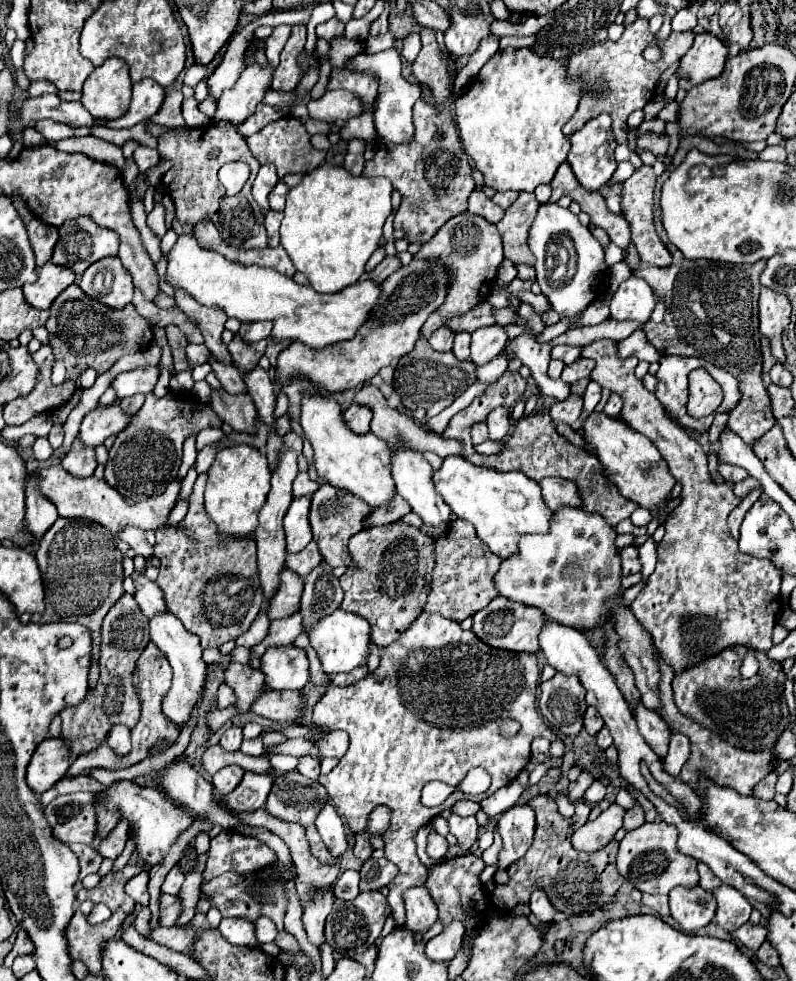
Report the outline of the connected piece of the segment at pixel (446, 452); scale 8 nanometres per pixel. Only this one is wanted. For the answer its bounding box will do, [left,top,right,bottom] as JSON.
[354,386,464,458]

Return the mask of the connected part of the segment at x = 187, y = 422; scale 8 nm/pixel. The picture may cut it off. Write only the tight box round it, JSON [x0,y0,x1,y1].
[104,392,222,502]

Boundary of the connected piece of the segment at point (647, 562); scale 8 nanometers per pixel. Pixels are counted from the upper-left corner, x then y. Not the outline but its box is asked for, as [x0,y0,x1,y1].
[638,536,656,578]

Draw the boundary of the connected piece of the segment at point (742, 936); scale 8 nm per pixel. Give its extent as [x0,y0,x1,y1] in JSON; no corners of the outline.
[730,922,768,950]

